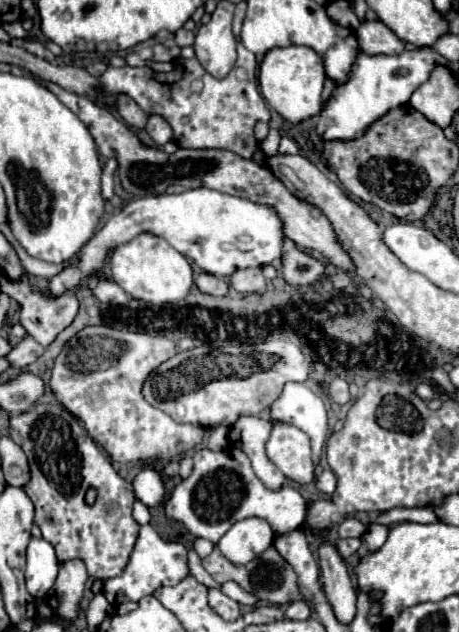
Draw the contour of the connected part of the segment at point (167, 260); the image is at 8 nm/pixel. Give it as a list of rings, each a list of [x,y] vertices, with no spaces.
[[[139,233],[135,239],[115,247],[109,257],[111,279],[133,299],[143,299],[147,303],[173,303],[183,299],[193,285],[193,269],[189,261],[175,251],[165,239],[151,233]]]

